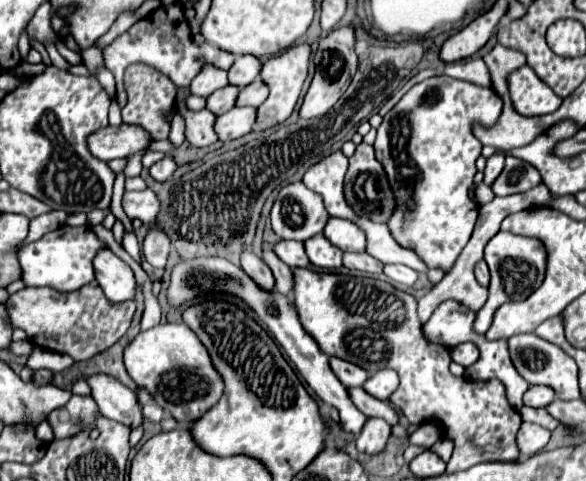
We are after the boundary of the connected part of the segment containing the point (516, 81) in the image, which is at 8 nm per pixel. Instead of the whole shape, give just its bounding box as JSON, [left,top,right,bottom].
[508,64,562,116]

